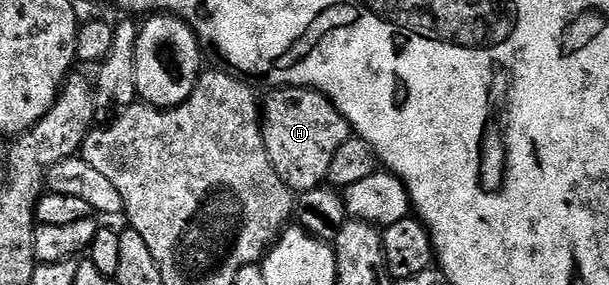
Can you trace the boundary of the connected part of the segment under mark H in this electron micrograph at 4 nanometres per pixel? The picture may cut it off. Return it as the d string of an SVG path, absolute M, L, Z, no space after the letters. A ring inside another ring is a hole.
M305 86L275 88L261 102L261 125L269 160L283 183L296 195L315 190L327 182L329 164L337 148L352 137L353 131L330 100Z

